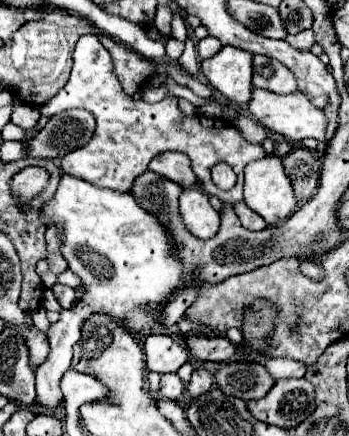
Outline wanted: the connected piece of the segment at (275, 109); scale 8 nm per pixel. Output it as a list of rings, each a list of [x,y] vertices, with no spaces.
[[[253,90],[253,96],[247,104],[251,116],[261,122],[263,126],[271,128],[273,132],[283,134],[285,138],[289,138],[291,142],[301,142],[305,138],[315,138],[319,142],[325,142],[325,126],[327,126],[327,118],[321,110],[317,110],[309,98],[303,92],[293,92],[287,96],[281,94],[273,94],[269,90]]]

